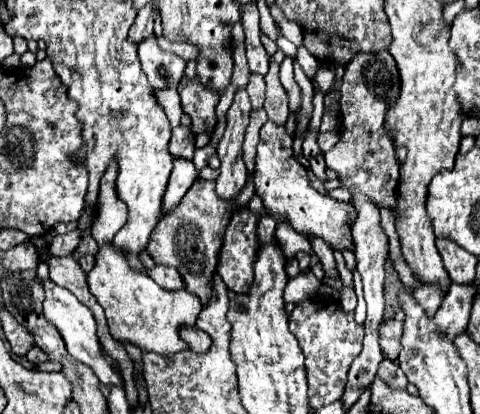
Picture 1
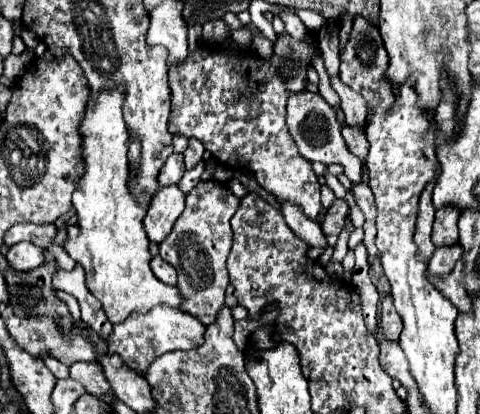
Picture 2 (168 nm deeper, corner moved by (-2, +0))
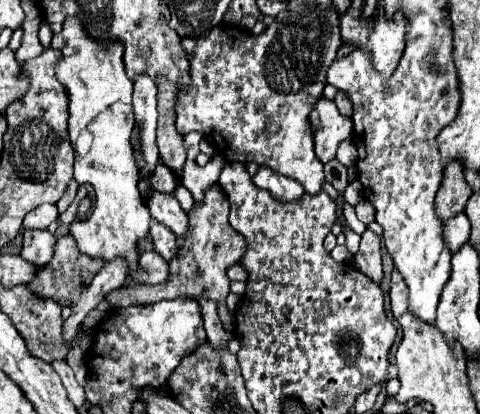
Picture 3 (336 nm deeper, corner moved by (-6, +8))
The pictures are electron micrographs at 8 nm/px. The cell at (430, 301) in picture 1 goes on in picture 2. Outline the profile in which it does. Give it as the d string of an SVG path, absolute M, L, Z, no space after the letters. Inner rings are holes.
M456 244L454 248L438 248L432 256L432 260L428 262L428 272L432 276L438 276L438 278L444 278L452 272L452 268L456 266L458 258L462 254L462 248L460 244Z

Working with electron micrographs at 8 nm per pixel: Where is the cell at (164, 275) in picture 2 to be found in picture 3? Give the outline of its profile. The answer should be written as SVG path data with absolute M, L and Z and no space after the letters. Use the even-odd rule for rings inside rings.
M144 250L138 260L138 270L130 276L136 284L160 284L168 276L168 264L154 252Z

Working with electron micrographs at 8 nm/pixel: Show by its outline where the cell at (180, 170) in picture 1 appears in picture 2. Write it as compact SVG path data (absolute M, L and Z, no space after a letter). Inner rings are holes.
M178 184L164 186L156 192L156 196L152 198L152 204L148 206L148 214L144 218L144 228L150 242L160 244L164 240L166 232L170 232L172 224L182 214L184 200L186 196Z

